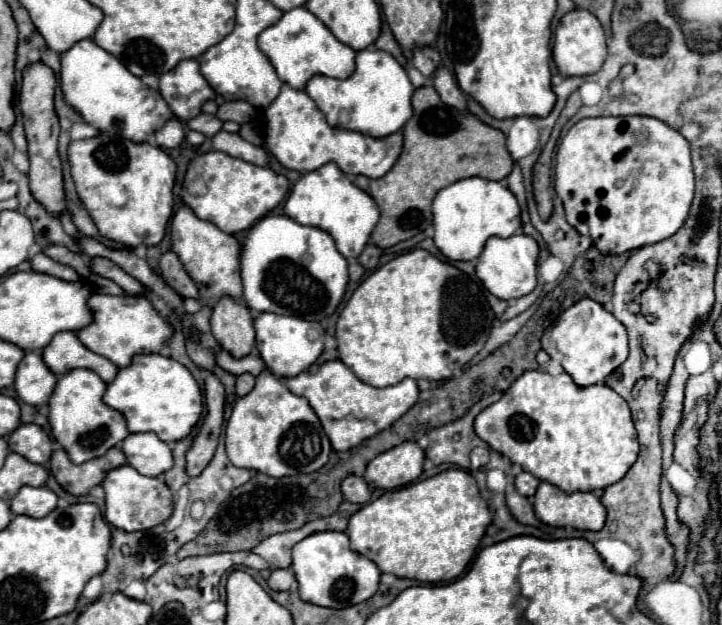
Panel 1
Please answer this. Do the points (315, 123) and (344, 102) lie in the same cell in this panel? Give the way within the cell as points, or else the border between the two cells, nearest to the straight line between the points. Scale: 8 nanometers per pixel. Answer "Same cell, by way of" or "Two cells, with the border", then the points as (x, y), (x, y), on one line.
Two cells, with the border (305, 90), (314, 100), (314, 103), (316, 103), (316, 107), (324, 114), (328, 125), (375, 138), (387, 137), (388, 135)

